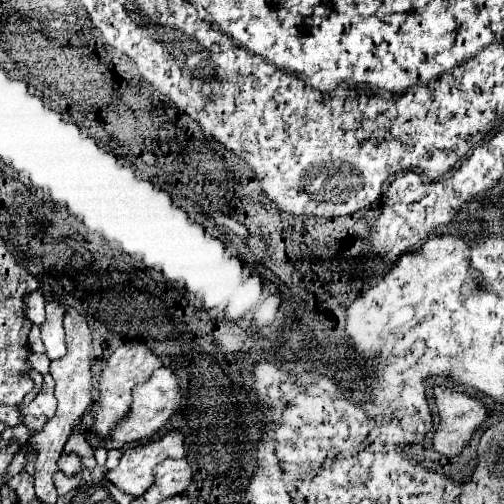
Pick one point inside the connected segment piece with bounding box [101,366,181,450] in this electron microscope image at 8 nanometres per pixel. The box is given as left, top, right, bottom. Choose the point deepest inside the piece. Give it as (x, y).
(154, 401)

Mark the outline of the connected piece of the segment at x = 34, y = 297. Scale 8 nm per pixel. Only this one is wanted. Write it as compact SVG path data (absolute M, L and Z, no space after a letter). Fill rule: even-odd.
M41 290L31 292L29 296L25 296L25 314L33 324L43 324L45 320L45 298L41 294Z

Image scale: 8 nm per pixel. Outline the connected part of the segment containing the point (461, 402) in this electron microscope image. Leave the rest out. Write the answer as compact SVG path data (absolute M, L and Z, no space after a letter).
M433 386L433 398L439 408L439 426L435 428L433 448L446 458L461 454L465 444L471 440L471 434L489 418L491 410L475 396L461 394L461 390L451 386Z

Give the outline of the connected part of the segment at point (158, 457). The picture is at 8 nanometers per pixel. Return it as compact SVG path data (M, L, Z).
M167 432L159 440L127 448L115 470L105 472L105 478L119 490L131 496L141 496L153 484L153 468L165 458L183 458L187 448L179 432Z

